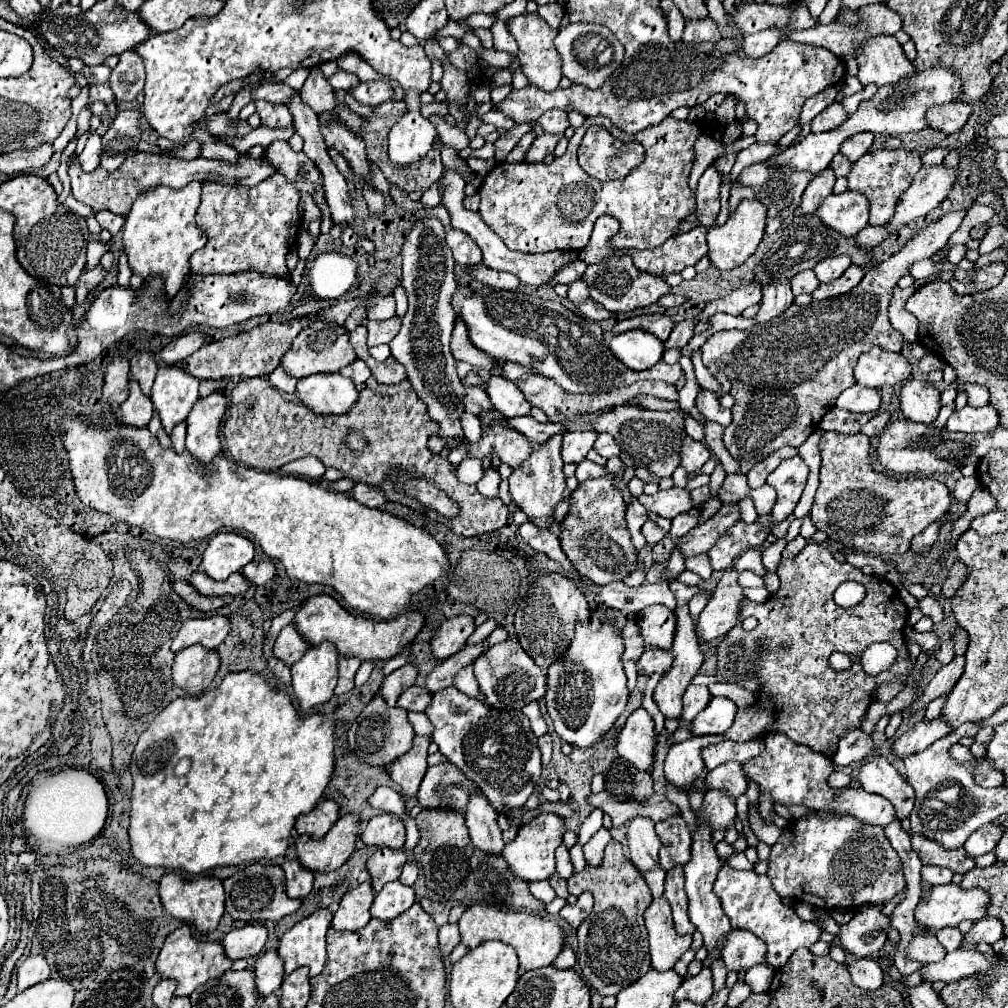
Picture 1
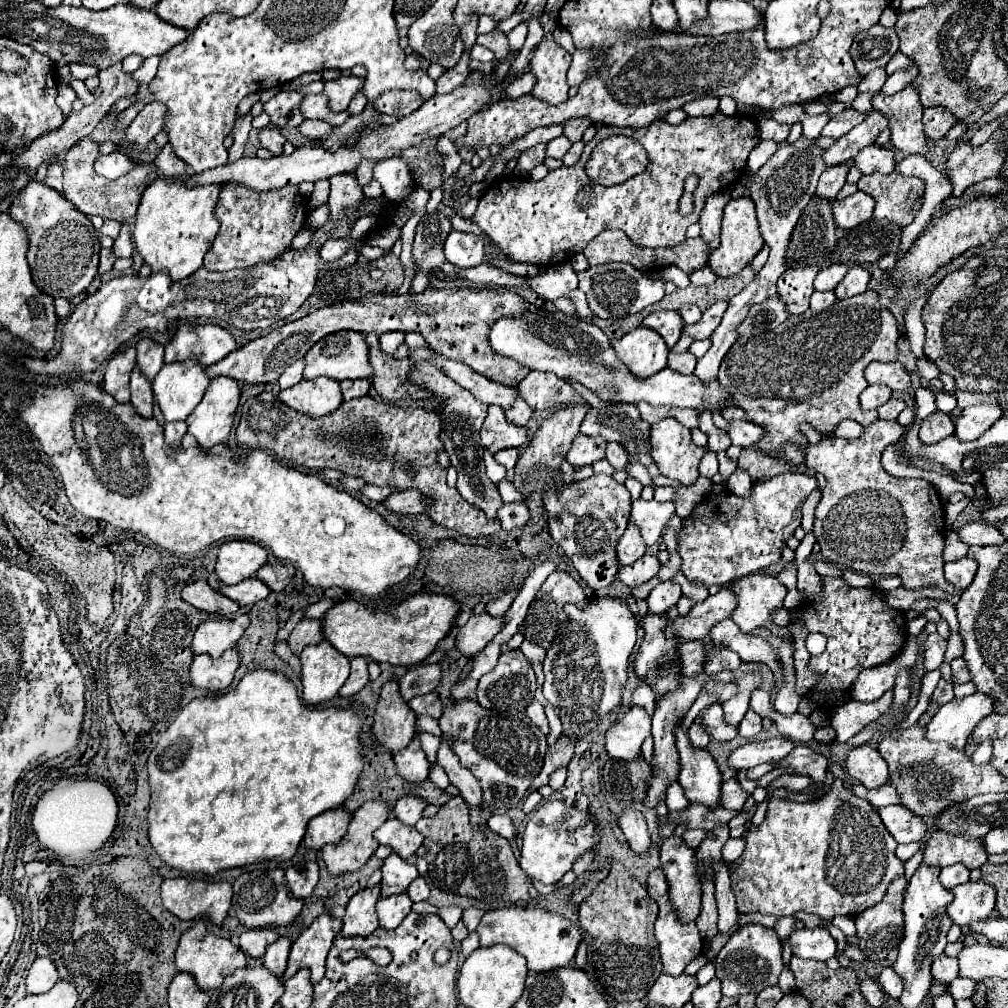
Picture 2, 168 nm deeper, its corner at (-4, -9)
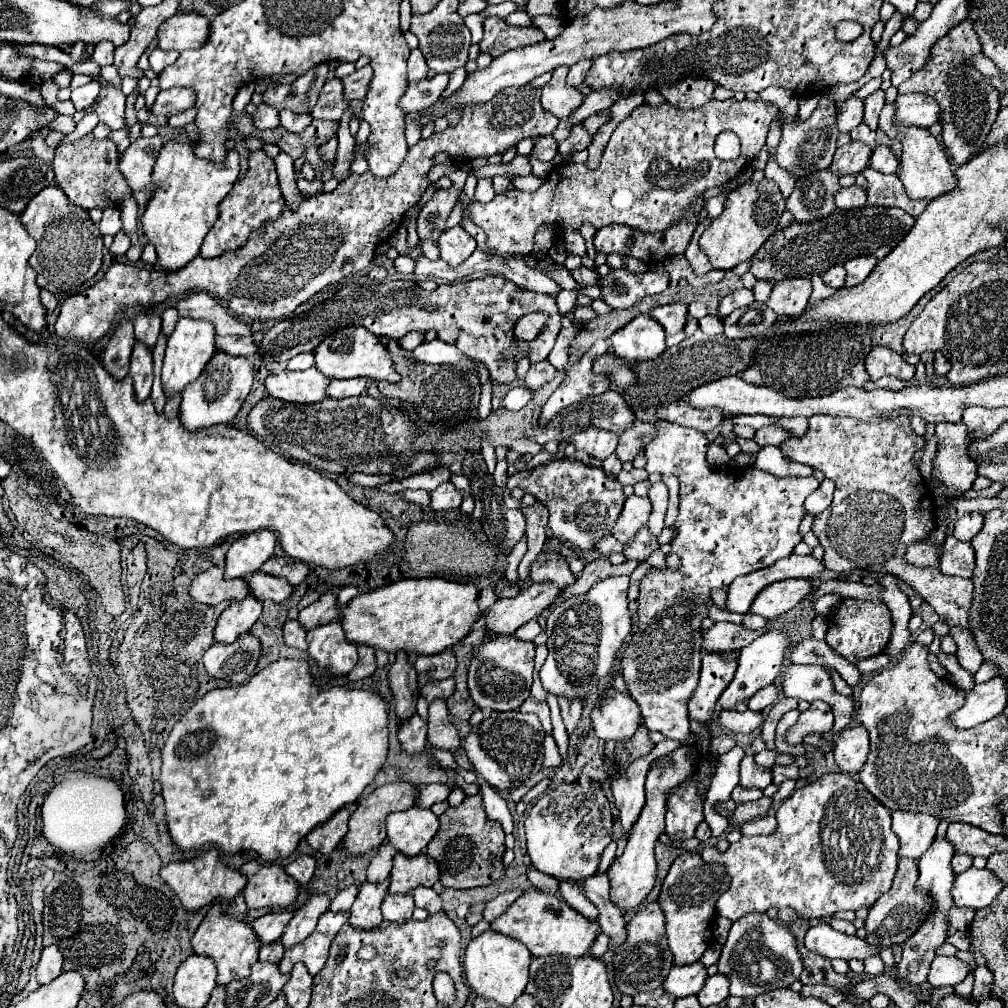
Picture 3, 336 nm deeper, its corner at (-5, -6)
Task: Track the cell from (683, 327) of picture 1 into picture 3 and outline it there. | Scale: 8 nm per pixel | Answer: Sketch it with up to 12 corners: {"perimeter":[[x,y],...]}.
{"perimeter":[[735,290],[719,304],[719,314],[729,316],[733,310],[753,302],[753,292]]}

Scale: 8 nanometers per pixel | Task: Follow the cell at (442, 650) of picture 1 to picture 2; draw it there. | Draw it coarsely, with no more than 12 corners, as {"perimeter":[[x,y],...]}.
{"perimeter":[[472,615],[458,627],[456,651],[478,653],[502,627],[502,617]]}

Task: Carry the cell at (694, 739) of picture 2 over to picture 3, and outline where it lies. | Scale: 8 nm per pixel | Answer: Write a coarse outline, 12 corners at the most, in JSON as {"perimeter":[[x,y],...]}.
{"perimeter":[[705,652],[689,716],[705,722],[737,670],[737,660]]}

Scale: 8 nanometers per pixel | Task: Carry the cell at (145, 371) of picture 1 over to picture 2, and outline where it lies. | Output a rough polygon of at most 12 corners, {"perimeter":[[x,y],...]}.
{"perimeter":[[140,339],[138,369],[154,381],[164,367],[164,347]]}

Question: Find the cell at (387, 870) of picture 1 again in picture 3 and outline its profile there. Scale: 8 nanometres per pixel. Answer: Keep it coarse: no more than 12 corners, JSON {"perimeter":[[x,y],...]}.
{"perimeter":[[423,852],[395,854],[389,894],[409,894],[439,882]]}

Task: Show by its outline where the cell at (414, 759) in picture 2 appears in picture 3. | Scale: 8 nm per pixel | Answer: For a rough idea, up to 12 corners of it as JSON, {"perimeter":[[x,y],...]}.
{"perimeter":[[413,714],[399,728],[403,750],[421,752],[427,724]]}

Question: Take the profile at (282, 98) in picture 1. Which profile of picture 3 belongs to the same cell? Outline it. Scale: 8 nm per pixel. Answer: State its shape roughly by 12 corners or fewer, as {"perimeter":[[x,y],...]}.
{"perimeter":[[341,78],[327,80],[311,116],[339,122],[349,102]]}

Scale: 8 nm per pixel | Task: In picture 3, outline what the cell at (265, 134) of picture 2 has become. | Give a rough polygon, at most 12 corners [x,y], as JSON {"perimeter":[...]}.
{"perimeter":[[265,102],[257,106],[253,122],[267,130],[279,126],[279,112]]}

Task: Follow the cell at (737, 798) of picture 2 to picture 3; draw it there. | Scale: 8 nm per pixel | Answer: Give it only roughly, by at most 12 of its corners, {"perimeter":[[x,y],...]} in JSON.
{"perimeter":[[753,752],[741,760],[739,784],[767,788],[773,782],[771,768],[759,768]]}

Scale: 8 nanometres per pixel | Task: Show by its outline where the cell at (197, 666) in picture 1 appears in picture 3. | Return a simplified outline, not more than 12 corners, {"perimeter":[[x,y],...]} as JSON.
{"perimeter":[[245,632],[203,654],[209,676],[241,684],[255,674],[261,642]]}

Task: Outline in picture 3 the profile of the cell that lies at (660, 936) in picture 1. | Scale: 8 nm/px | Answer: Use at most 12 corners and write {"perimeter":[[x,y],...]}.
{"perimeter":[[683,852],[659,896],[675,964],[709,948],[723,864]]}

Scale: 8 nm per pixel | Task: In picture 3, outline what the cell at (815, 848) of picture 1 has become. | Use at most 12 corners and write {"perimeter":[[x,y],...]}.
{"perimeter":[[825,774],[723,854],[719,916],[825,918],[891,888],[891,812]]}

